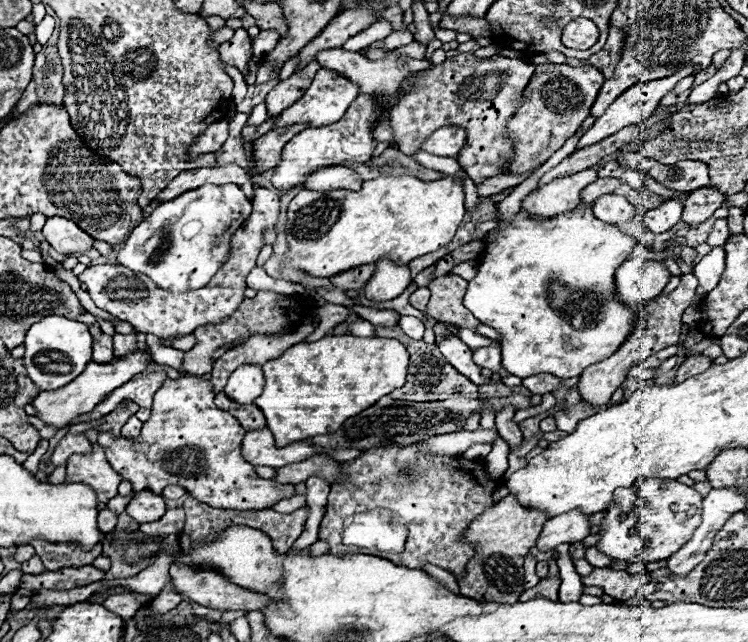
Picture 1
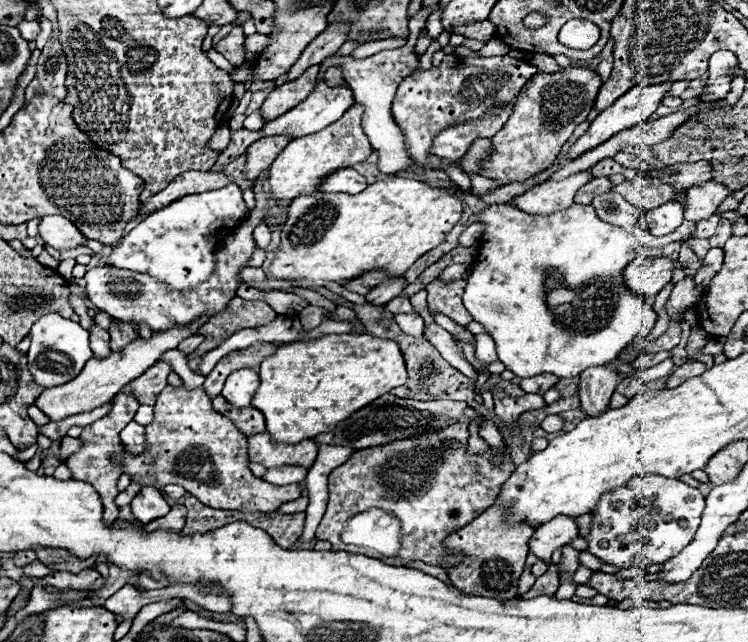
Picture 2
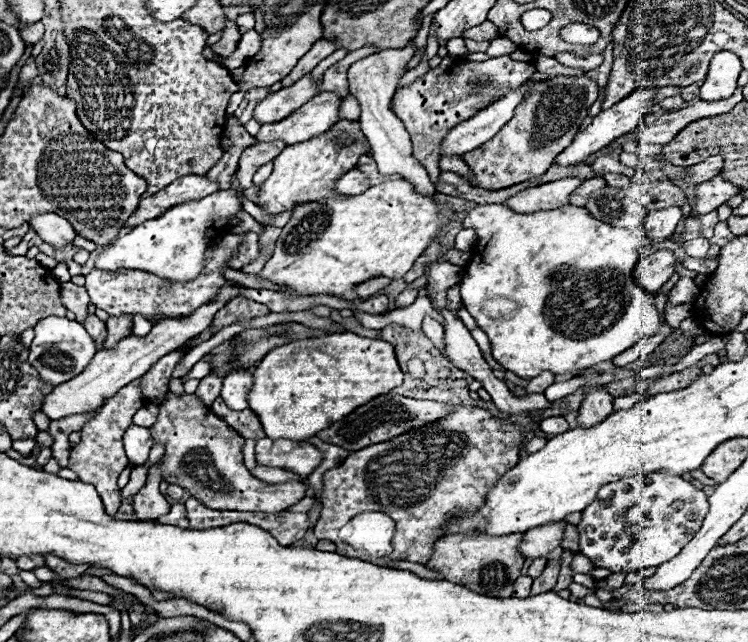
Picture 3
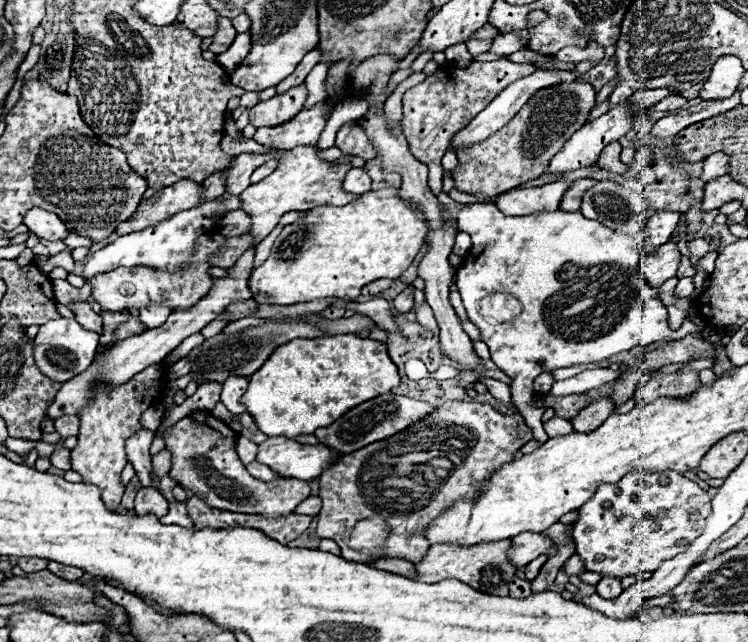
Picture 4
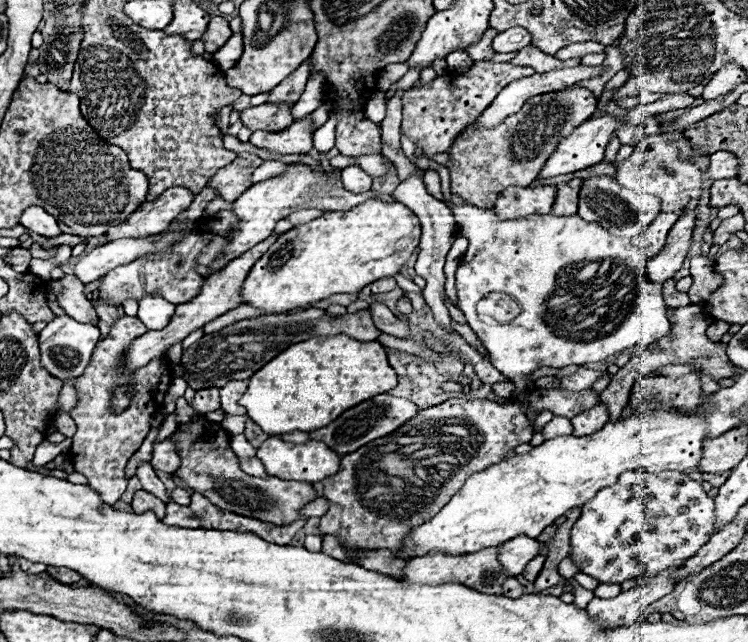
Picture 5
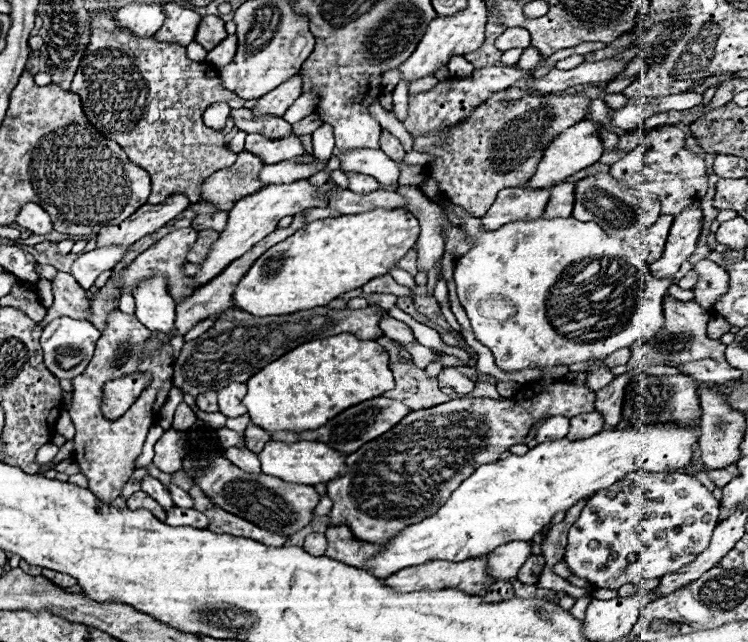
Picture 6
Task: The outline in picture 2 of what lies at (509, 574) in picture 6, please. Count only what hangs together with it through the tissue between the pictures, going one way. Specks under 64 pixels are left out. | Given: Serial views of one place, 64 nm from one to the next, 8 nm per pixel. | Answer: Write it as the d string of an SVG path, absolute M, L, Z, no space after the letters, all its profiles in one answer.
M556 516L550 522L544 522L540 528L536 528L532 540L528 540L528 550L536 558L542 558L550 564L552 552L570 544L578 536L578 526L572 516Z

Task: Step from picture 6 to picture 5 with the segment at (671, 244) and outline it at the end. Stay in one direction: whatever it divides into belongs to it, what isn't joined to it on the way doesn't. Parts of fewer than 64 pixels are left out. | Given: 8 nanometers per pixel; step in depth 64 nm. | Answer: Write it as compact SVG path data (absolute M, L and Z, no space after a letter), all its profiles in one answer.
M694 210L680 216L678 222L672 226L672 232L668 234L662 252L652 260L648 260L648 276L652 282L666 282L674 278L674 274L682 268L682 262L686 260L692 246L694 226L696 226Z

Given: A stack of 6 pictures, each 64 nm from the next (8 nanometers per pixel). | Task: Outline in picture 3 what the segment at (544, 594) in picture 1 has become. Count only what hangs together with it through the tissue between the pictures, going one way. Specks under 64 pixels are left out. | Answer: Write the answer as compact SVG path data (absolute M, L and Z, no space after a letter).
M550 560L544 568L544 572L534 580L532 584L532 592L530 594L540 594L546 590L552 590L558 578L558 570L560 570L560 560Z

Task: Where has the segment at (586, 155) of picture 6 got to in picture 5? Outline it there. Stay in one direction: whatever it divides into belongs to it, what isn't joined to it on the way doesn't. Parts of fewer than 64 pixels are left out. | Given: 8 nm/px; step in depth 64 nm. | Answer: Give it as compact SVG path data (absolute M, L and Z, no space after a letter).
M612 116L596 120L590 118L584 124L580 124L576 132L560 140L556 152L546 160L544 168L540 170L538 180L554 178L560 174L572 174L602 162L608 140L616 136L616 126L618 120Z

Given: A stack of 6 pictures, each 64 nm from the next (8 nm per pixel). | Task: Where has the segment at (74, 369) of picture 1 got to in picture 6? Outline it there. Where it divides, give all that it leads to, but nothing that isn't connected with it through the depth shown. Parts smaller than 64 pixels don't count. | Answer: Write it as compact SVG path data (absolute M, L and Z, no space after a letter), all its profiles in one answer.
M68 316L52 320L44 328L42 338L40 338L40 344L42 344L42 350L44 350L46 368L56 378L72 380L72 378L80 376L84 372L84 368L88 368L88 364L92 360L92 354L96 350L96 340L98 338L100 338L100 330L96 330L94 324L88 322L88 320L74 320L74 318L68 318Z

